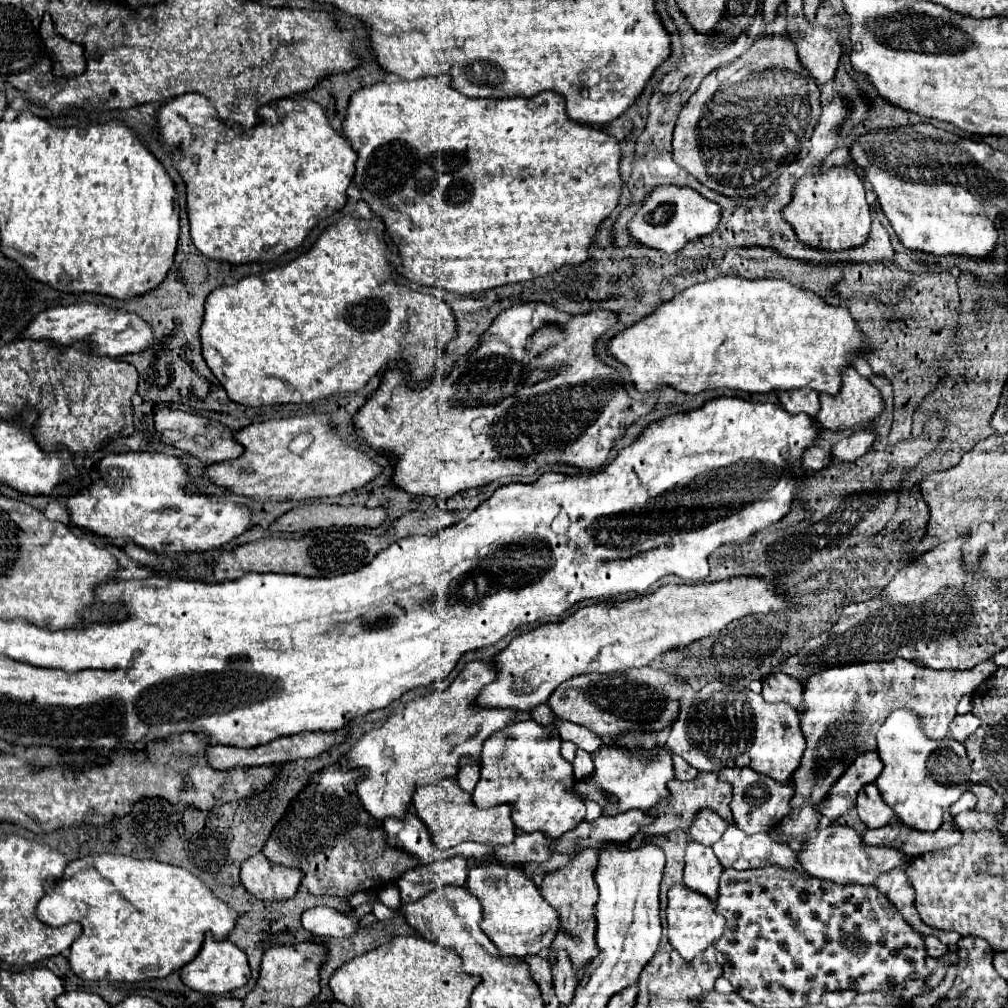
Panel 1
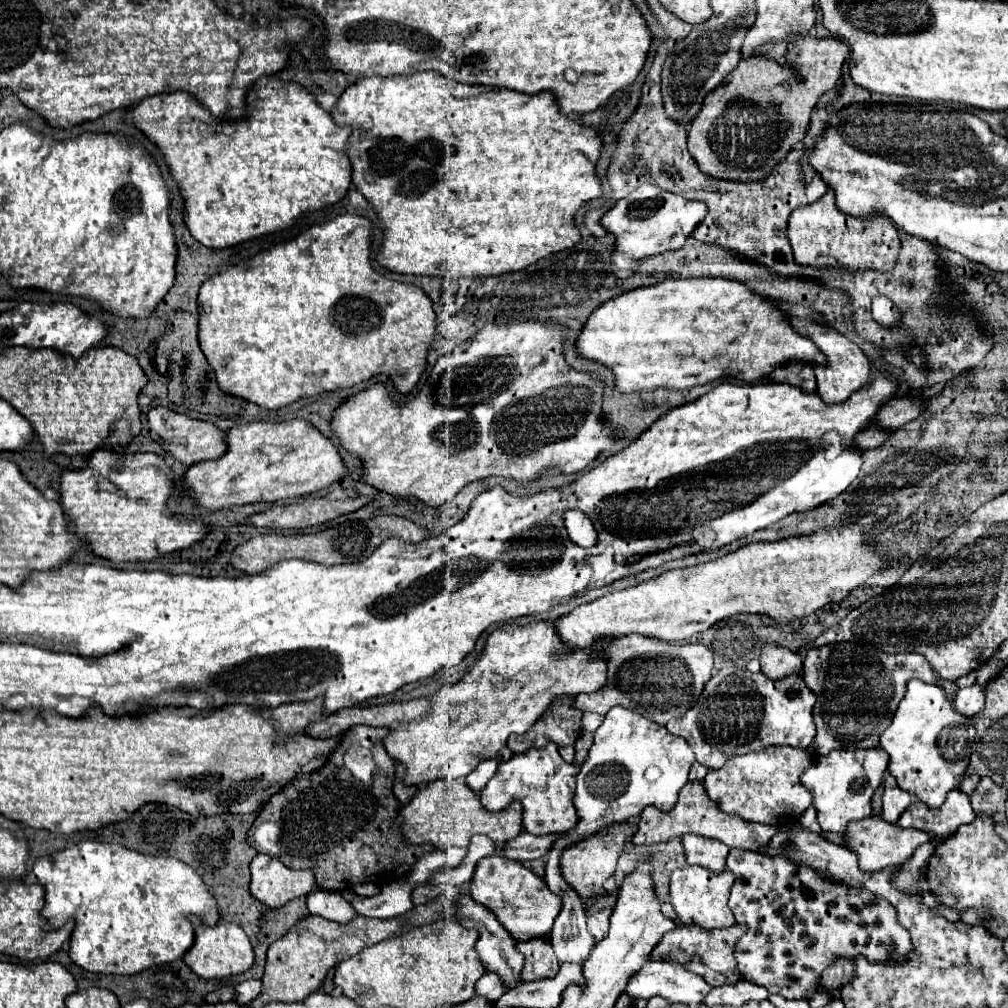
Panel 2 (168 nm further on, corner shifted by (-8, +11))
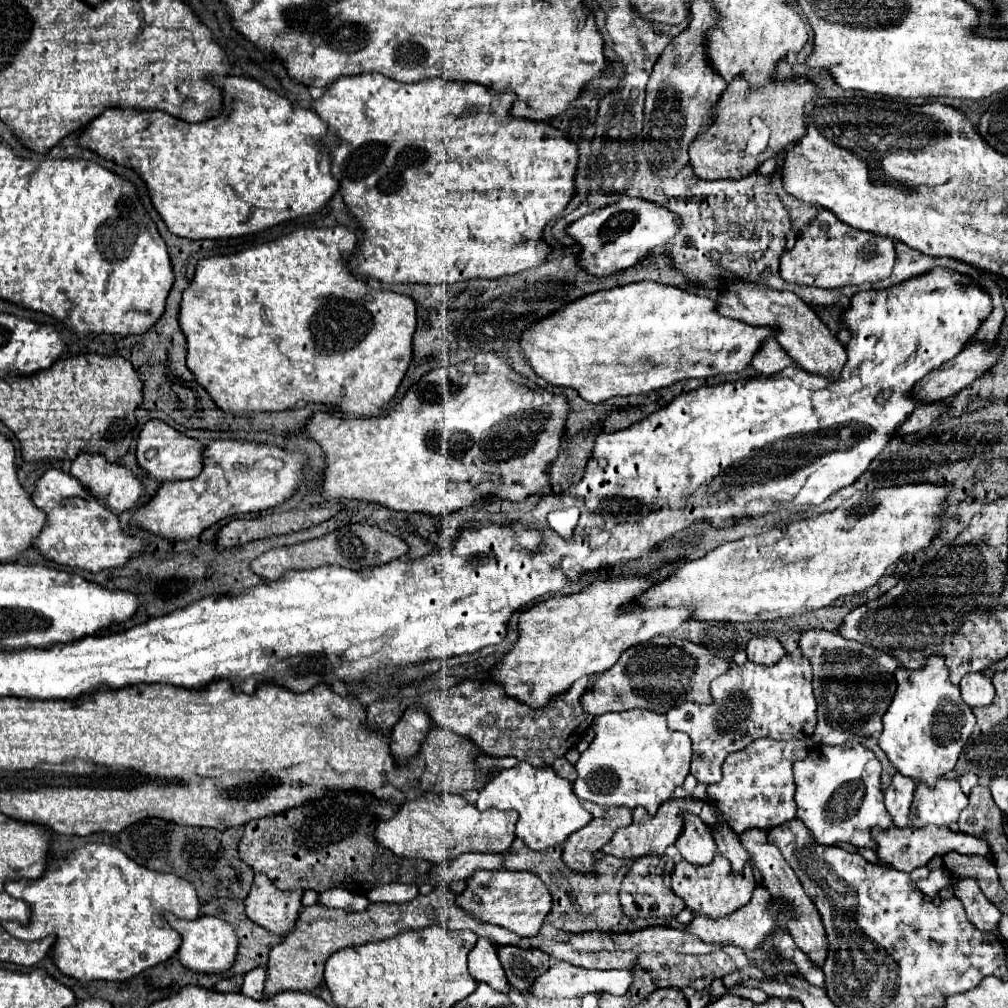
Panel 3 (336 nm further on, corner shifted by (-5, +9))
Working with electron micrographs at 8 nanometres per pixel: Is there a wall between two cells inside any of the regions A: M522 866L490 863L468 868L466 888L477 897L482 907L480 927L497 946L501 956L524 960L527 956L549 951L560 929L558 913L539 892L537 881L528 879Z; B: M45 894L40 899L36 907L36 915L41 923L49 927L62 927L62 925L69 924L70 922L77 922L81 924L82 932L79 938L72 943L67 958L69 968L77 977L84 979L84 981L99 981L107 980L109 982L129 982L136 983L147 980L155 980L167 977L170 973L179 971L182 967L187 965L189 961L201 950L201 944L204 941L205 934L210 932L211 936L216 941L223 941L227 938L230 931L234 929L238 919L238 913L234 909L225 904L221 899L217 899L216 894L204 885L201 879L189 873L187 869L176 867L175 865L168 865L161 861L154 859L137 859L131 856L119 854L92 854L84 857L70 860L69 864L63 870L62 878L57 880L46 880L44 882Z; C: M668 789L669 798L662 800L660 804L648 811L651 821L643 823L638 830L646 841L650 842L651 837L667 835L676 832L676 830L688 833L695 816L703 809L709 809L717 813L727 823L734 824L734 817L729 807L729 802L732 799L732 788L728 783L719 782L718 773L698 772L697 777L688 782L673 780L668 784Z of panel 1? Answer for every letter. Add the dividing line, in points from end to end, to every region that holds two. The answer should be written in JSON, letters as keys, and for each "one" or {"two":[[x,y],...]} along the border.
{"A":"one","B":"one","C":"one"}

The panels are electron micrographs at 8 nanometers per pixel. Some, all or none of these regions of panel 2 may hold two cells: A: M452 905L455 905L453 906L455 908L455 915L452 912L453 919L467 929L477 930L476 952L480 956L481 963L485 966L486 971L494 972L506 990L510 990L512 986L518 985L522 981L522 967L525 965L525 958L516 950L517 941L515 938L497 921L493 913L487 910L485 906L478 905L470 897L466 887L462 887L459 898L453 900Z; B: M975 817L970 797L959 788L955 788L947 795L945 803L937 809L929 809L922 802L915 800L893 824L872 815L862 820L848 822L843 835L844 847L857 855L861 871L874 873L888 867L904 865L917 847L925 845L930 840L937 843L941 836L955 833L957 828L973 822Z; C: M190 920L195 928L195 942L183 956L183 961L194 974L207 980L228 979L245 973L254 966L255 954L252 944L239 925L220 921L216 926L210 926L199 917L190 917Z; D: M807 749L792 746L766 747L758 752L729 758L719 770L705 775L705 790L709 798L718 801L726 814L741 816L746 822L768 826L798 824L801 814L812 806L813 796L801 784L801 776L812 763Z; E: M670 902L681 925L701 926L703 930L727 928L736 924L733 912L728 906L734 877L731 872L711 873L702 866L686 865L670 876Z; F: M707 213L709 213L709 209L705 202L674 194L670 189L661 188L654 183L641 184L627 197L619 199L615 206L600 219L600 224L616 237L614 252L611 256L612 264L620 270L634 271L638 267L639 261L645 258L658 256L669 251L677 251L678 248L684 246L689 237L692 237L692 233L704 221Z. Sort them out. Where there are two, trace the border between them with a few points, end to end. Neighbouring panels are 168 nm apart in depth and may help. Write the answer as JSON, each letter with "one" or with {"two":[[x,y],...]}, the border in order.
{"A":"one","B":{"two":[[894,823],[901,827],[923,830],[931,836],[931,839]]},"C":"one","D":"one","E":"one","F":"one"}

